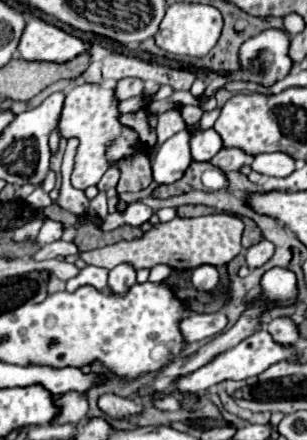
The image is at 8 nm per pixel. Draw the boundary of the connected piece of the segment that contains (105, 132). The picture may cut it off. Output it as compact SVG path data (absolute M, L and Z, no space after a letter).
M81 84L67 94L59 128L65 138L71 138L71 136L79 138L79 148L77 148L75 166L71 174L71 184L75 188L85 190L87 186L95 186L111 164L133 154L133 148L139 142L139 136L135 130L123 126L117 120L117 116L119 116L117 100L111 88L103 88L99 84Z

